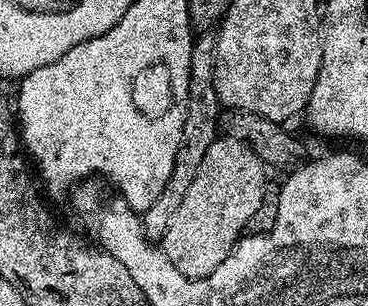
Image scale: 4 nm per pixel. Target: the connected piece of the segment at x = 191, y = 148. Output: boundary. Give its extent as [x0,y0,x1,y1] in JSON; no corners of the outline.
[140,32,223,240]

